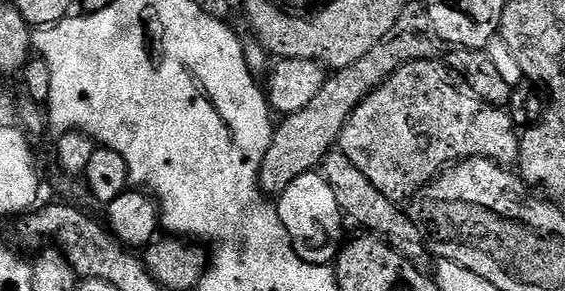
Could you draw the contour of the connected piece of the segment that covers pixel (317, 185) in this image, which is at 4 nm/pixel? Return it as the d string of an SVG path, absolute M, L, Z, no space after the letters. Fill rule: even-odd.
M311 171L300 175L281 193L275 207L277 216L301 260L309 264L329 264L336 257L336 246L326 242L330 237L338 236L341 224L343 225L343 217L334 191L326 183L322 173Z

